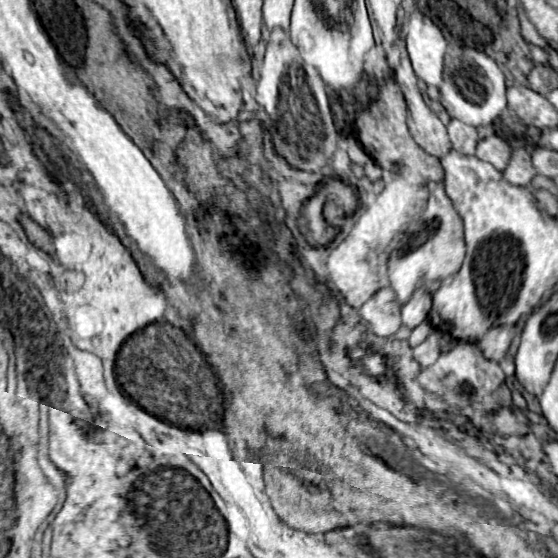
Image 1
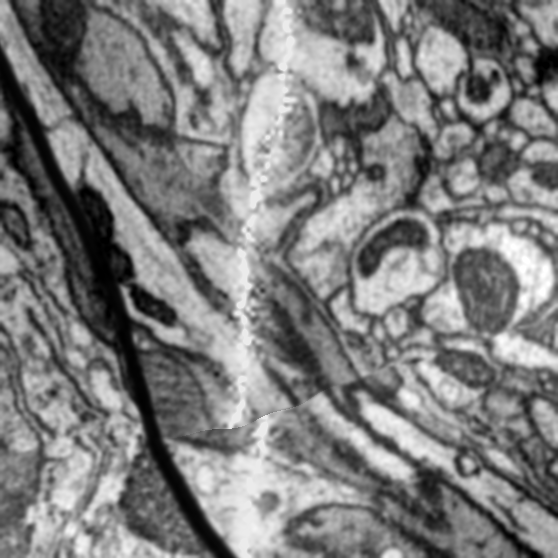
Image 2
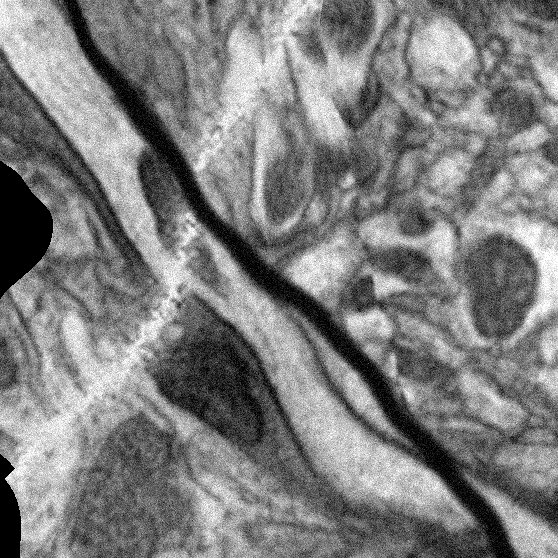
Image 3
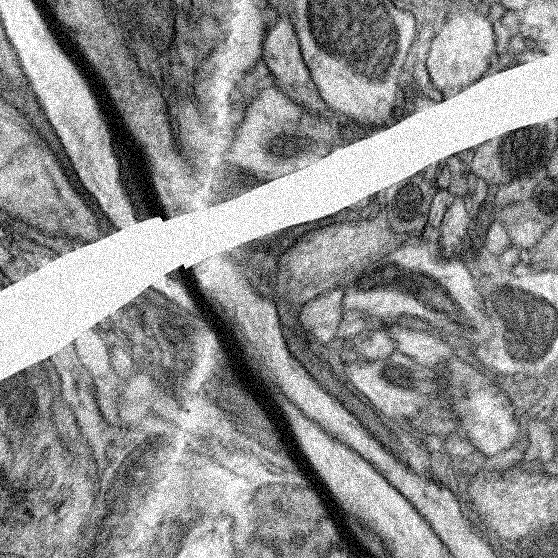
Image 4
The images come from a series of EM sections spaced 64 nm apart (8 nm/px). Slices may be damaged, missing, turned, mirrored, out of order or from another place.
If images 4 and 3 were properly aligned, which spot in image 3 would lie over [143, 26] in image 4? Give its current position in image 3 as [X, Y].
[156, 69]

